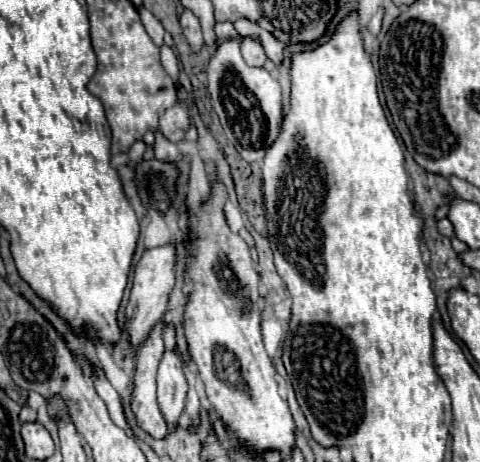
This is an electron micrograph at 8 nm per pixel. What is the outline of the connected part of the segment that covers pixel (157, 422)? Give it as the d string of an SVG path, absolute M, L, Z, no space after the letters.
M157 323L149 339L137 351L135 365L135 387L131 393L131 411L137 419L137 425L147 431L153 439L165 439L169 435L167 423L159 411L155 399L155 375L157 365L163 357L163 325Z

